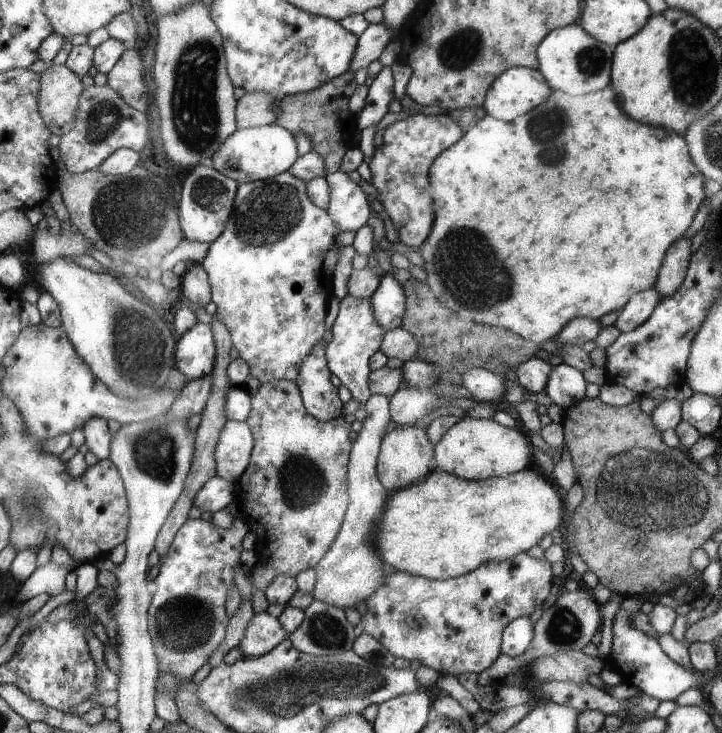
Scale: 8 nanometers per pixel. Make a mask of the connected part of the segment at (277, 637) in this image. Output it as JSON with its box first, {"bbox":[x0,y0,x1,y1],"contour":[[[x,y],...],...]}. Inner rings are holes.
{"bbox":[237,611,288,658],"contour":[[[267,611],[256,612],[246,624],[244,636],[238,642],[237,648],[243,656],[258,658],[280,645],[288,636],[281,622],[278,622]]]}

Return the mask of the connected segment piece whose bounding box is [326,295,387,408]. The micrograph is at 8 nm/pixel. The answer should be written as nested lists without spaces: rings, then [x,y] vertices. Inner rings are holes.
[[[346,295],[340,300],[339,312],[332,326],[331,340],[326,350],[329,369],[341,380],[362,408],[373,394],[369,389],[370,358],[381,350],[381,342],[385,338],[386,328],[382,328],[374,316],[370,299],[359,299]]]

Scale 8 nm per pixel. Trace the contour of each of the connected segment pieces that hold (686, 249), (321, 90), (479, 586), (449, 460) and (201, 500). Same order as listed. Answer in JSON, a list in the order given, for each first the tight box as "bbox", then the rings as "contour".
[{"bbox":[654,238,693,298],"contour":[[[680,238],[680,240],[676,240],[668,248],[664,264],[662,264],[662,268],[659,270],[657,282],[654,286],[661,298],[674,294],[676,288],[684,280],[691,256],[693,255],[691,246],[690,240]]]},{"bbox":[278,71,358,174],"contour":[[[346,71],[330,79],[317,89],[282,97],[278,100],[278,126],[292,134],[306,134],[311,140],[312,150],[324,158],[326,174],[340,170],[344,154],[355,144],[358,129],[357,116],[350,112],[349,98],[357,88],[354,72]]]},{"bbox":[359,552,552,677],"contour":[[[521,552],[508,560],[486,562],[476,570],[447,580],[431,580],[397,571],[384,576],[378,590],[366,600],[361,608],[359,630],[378,639],[392,656],[419,660],[424,666],[436,670],[438,674],[458,677],[465,672],[480,674],[496,662],[501,654],[502,632],[518,617],[529,616],[534,606],[548,598],[552,588],[552,564],[548,560],[532,558]]]},{"bbox":[433,417,534,481],"contour":[[[464,417],[443,433],[438,444],[433,445],[435,454],[435,467],[448,474],[459,476],[460,478],[477,481],[486,480],[486,478],[508,476],[524,470],[526,467],[534,464],[532,445],[529,438],[524,436],[516,428],[506,427],[490,418],[472,418]]]},{"bbox":[194,475,236,514],"contour":[[[214,475],[201,486],[198,494],[194,496],[194,506],[197,506],[201,512],[214,514],[236,500],[236,488],[235,484]]]}]

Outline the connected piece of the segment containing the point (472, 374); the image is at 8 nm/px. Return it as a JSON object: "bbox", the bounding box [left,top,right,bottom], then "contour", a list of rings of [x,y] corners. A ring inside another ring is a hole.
{"bbox":[459,365,506,403],"contour":[[[479,365],[462,374],[462,382],[459,386],[466,388],[478,402],[498,403],[505,399],[505,380],[506,378],[490,371],[484,365]]]}

